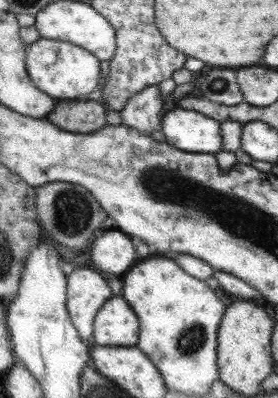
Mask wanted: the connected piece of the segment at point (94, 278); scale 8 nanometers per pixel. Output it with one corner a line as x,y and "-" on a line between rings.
74,269
66,280
66,309
77,334
85,342
93,335
96,312
110,299
112,293
100,275
93,269

